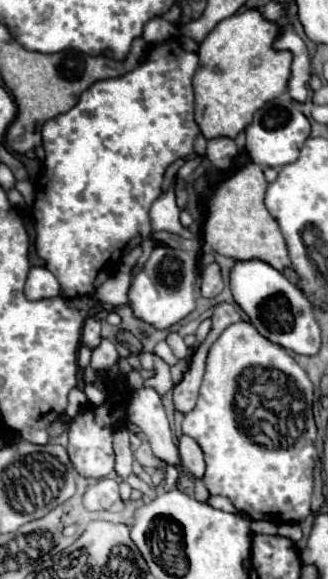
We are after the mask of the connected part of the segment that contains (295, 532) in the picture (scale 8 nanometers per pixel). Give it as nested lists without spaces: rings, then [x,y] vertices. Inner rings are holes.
[[[282,523],[278,529],[280,529],[278,535],[282,535],[282,537],[288,537],[288,539],[300,539],[302,537],[302,531],[296,523]]]

